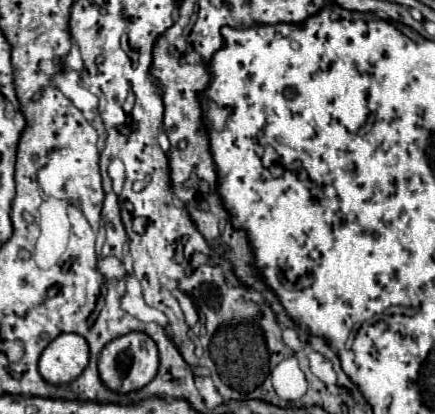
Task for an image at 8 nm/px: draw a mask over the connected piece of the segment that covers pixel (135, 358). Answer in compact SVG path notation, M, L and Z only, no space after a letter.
M128 333L128 335L116 337L102 349L98 359L100 379L108 389L120 395L138 391L144 385L148 385L154 379L156 369L158 369L158 349L156 349L156 343L144 333Z

